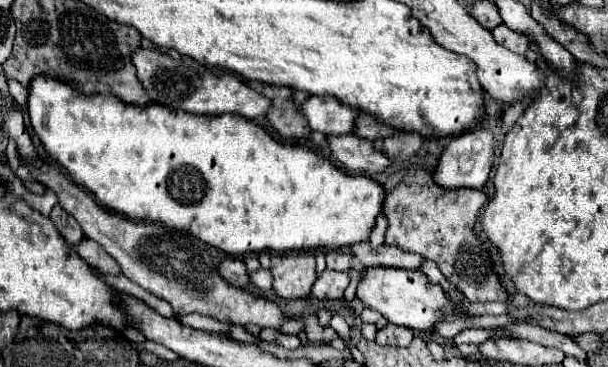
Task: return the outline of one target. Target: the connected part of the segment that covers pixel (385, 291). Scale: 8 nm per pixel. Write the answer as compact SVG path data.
M384 266L364 268L356 296L362 300L366 308L380 312L392 324L408 326L422 332L432 332L434 324L440 320L442 314L466 312L464 304L454 304L442 290L442 286L430 282L430 278L420 270L412 272L412 270L398 270Z

